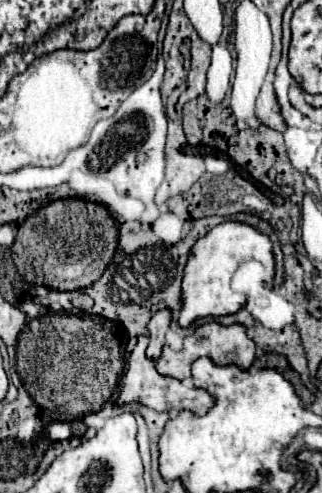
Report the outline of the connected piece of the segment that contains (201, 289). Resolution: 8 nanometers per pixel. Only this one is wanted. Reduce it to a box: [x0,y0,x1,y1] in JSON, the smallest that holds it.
[179,222,275,328]

